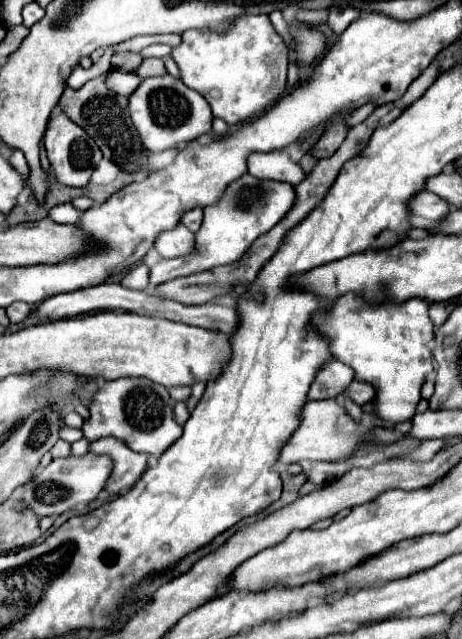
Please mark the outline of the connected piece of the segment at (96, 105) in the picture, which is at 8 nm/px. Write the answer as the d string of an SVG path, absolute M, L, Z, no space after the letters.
M111 71L87 81L81 89L67 87L59 99L59 109L79 127L87 131L87 135L99 145L105 159L117 163L121 171L125 173L151 173L151 163L147 157L147 151L143 149L143 143L139 141L139 133L131 125L129 109L127 109L127 97L115 93L107 87L107 77Z

